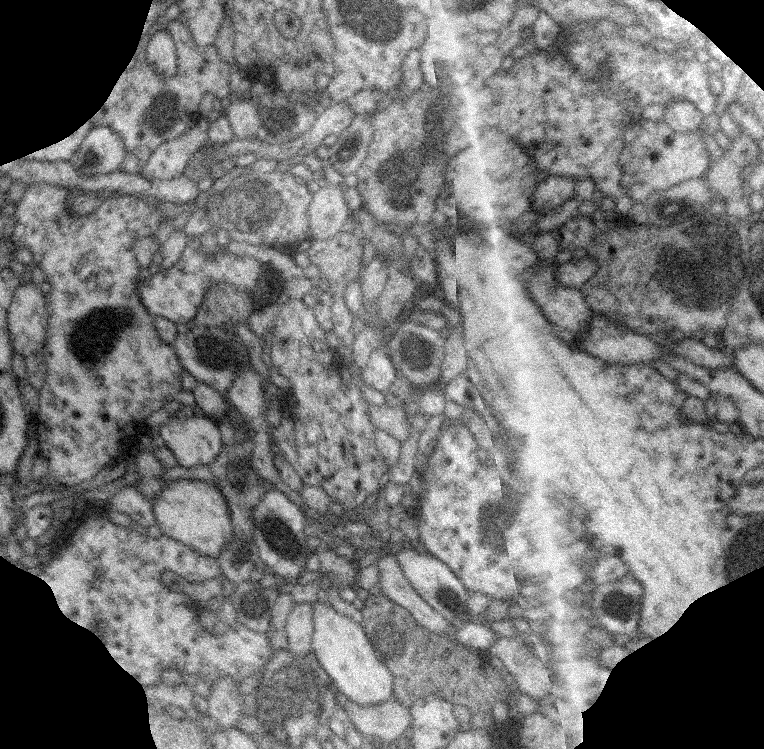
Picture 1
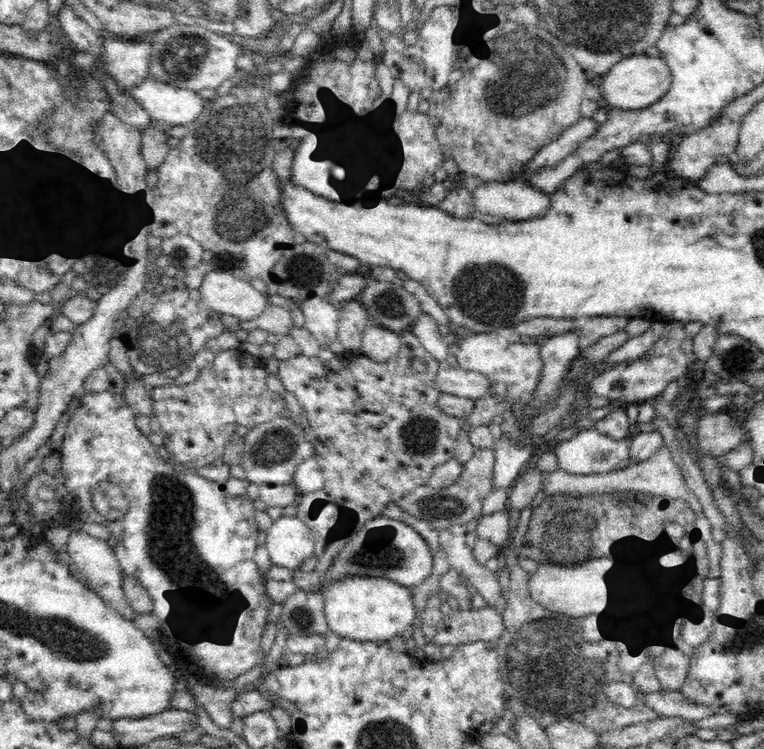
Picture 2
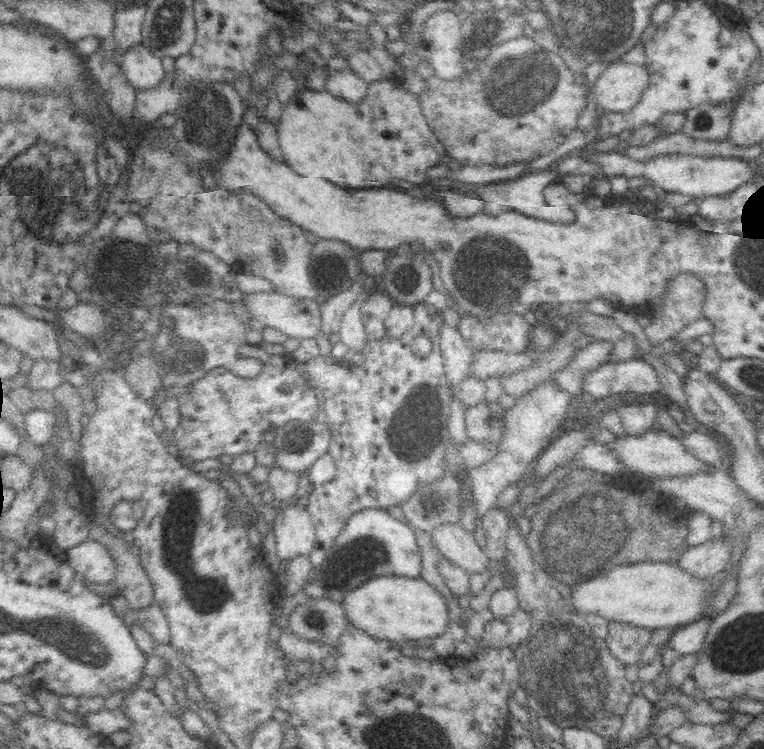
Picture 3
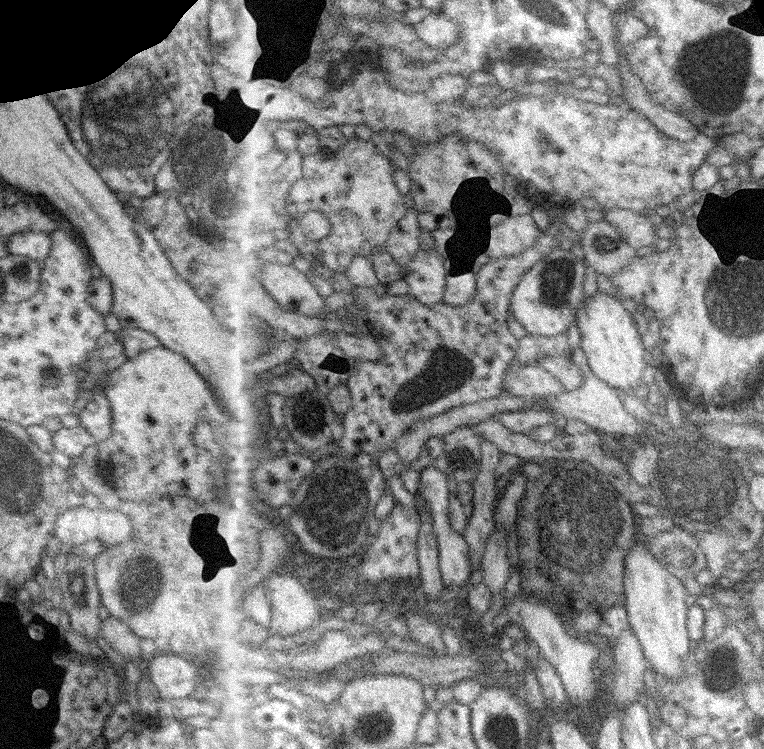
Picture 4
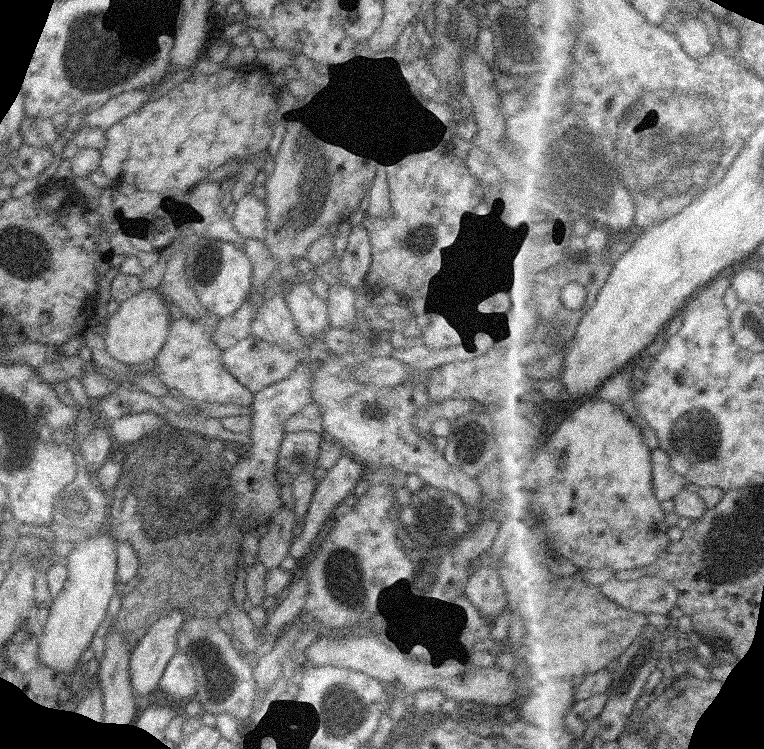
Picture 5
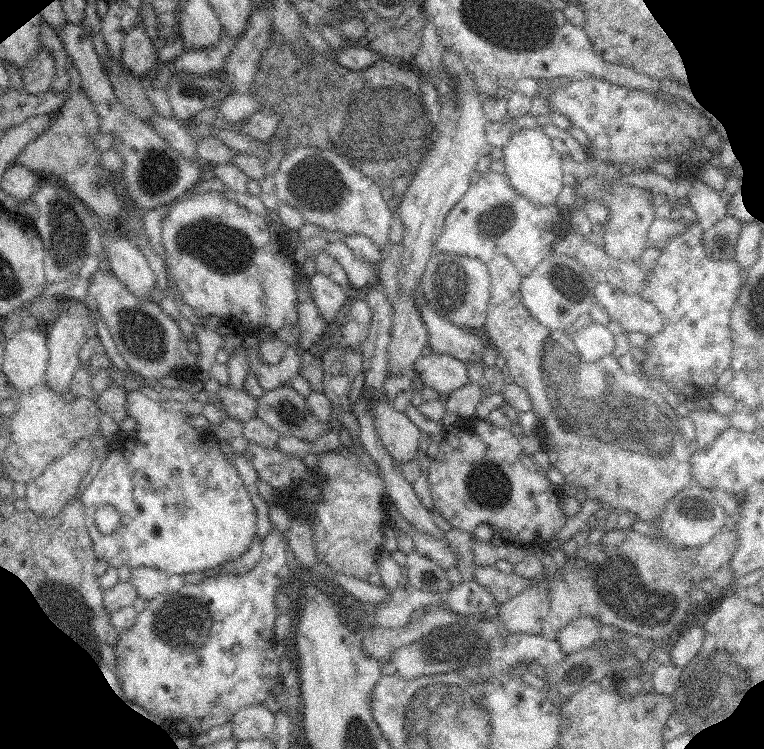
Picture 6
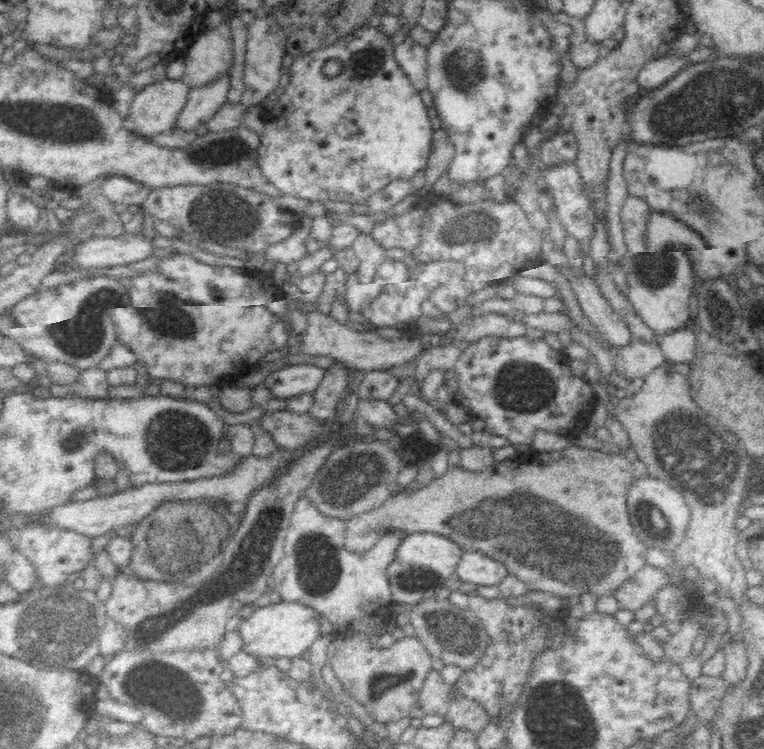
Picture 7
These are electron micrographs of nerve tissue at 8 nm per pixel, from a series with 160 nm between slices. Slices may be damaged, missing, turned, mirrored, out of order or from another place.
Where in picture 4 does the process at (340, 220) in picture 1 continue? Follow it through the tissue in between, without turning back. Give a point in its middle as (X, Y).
(291, 289)

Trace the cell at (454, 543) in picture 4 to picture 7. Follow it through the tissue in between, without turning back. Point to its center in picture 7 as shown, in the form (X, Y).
(296, 380)

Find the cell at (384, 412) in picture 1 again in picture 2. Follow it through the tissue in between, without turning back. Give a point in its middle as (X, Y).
(456, 382)

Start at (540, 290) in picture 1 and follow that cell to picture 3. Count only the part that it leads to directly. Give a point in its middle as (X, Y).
(522, 199)

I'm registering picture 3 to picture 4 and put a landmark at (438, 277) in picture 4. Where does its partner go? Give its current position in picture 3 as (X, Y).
(319, 449)

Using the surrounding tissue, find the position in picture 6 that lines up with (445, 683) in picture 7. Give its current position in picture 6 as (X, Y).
(670, 243)

